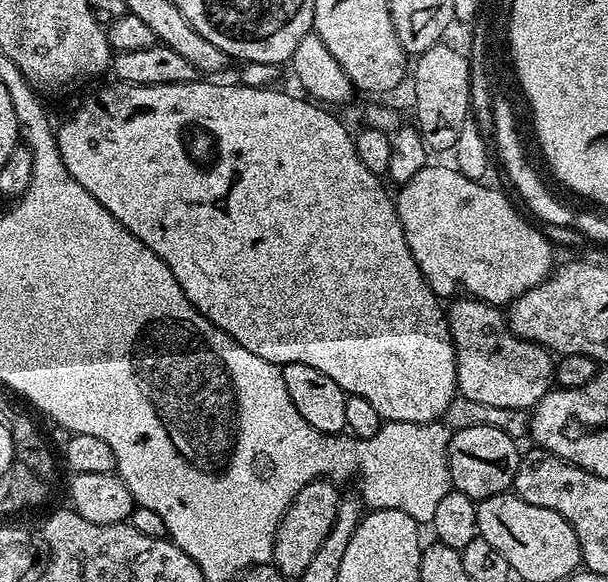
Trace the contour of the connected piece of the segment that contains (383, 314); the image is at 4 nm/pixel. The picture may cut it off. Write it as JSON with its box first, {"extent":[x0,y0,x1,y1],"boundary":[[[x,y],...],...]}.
{"extent":[56,79,458,423],"boundary":[[[199,79],[189,81],[188,83],[168,83],[167,85],[113,83],[114,85],[108,86],[107,89],[100,90],[95,95],[94,101],[84,102],[62,126],[60,124],[57,126],[56,132],[58,134],[60,159],[64,163],[64,167],[68,167],[68,175],[72,175],[72,179],[76,179],[76,183],[80,183],[80,187],[84,187],[84,191],[88,191],[88,195],[92,195],[101,203],[128,232],[136,235],[136,239],[144,242],[157,257],[164,259],[164,263],[172,271],[172,275],[176,275],[176,283],[180,283],[186,298],[212,324],[224,330],[232,339],[236,339],[236,343],[240,343],[240,347],[246,348],[247,351],[252,351],[252,355],[260,355],[260,359],[268,359],[268,363],[273,365],[284,366],[288,363],[308,363],[308,367],[316,367],[316,371],[324,371],[324,375],[328,375],[328,379],[332,379],[349,396],[368,399],[368,403],[372,403],[372,407],[376,407],[376,411],[381,415],[383,422],[407,421],[408,423],[429,423],[430,421],[445,418],[448,407],[453,403],[458,393],[456,355],[454,354],[454,344],[452,343],[450,328],[446,322],[446,309],[443,302],[428,287],[428,283],[424,279],[416,259],[412,259],[412,251],[408,247],[408,243],[404,239],[404,231],[400,227],[395,198],[391,194],[390,197],[386,194],[386,189],[382,186],[383,178],[379,174],[368,171],[368,167],[364,167],[364,163],[360,163],[360,155],[356,155],[356,147],[354,146],[351,130],[346,130],[330,114],[333,112],[329,108],[323,107],[321,104],[315,103],[305,96],[297,95],[298,97],[293,97],[290,93],[281,93],[278,87],[257,89],[256,87],[248,87],[241,83],[217,85],[214,81],[217,80]]]}

